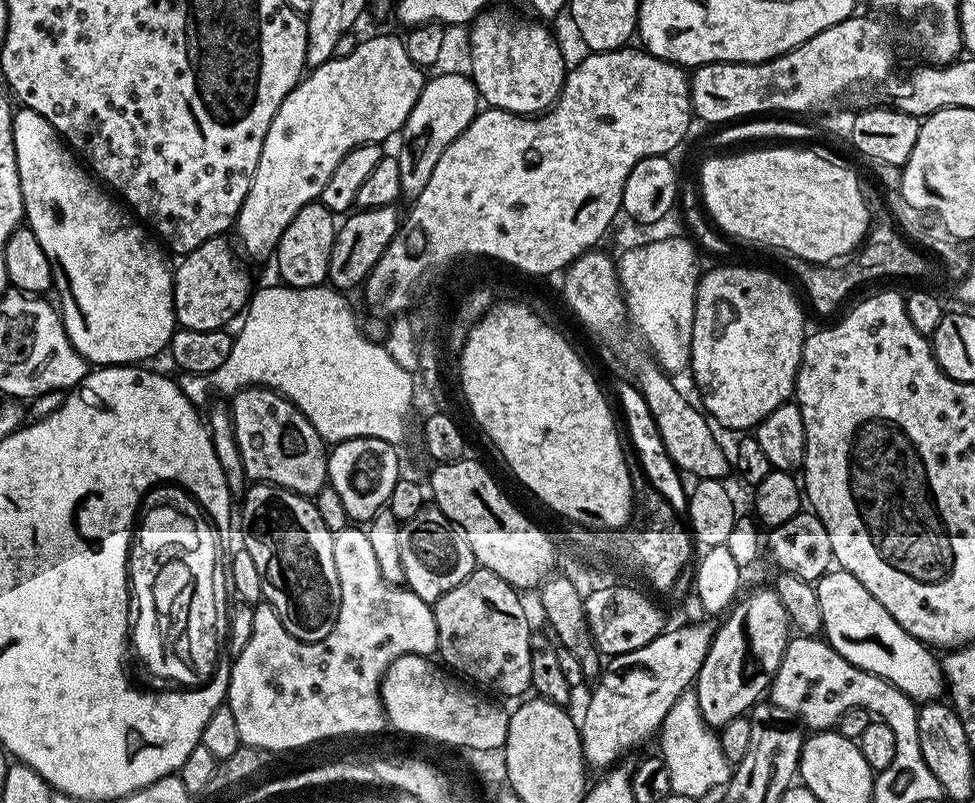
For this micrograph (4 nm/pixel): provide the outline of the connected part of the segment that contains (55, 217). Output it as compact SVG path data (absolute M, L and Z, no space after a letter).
M23 106L17 107L12 113L12 133L26 224L38 242L42 242L42 250L46 250L46 258L52 267L54 292L60 295L58 311L61 322L74 350L92 366L136 366L148 362L160 351L163 353L178 327L176 312L172 308L174 272L164 261L165 249L153 239L149 229L77 159L42 114Z

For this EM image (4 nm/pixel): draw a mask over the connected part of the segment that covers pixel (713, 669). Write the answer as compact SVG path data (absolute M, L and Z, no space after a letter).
M775 587L760 588L745 595L723 617L724 625L717 627L715 636L712 637L712 645L698 670L694 681L694 691L698 708L705 722L713 730L719 730L726 726L734 718L751 713L751 708L760 700L760 695L767 693L772 686L772 680L776 677L778 666L782 662L782 654L786 650L790 639L790 625L786 606L782 606L782 598L778 598Z

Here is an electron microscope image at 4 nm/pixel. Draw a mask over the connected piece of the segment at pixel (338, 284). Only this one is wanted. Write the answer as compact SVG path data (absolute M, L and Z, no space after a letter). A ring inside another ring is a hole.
M387 204L381 208L365 208L343 217L336 229L334 246L330 250L327 283L337 290L359 289L367 280L370 270L382 258L386 246L395 238L402 223L399 207Z

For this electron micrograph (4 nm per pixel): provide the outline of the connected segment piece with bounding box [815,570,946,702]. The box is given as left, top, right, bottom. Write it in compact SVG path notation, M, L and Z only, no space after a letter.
M829 570L815 581L815 586L818 606L822 606L823 639L838 654L842 654L846 662L890 681L913 702L936 702L945 695L944 669L937 653L902 630L886 606L882 606L882 602L878 602L878 598L874 598L874 594L870 594L870 590L854 578L854 574Z

